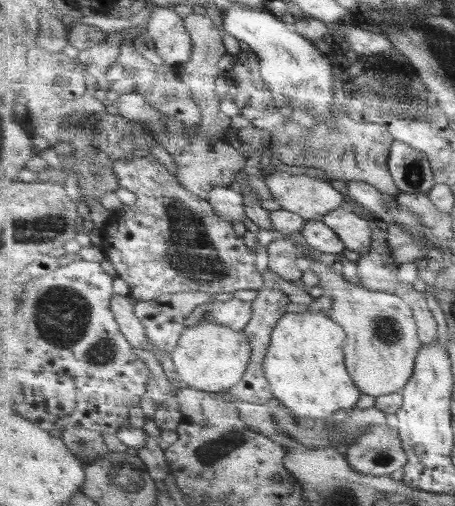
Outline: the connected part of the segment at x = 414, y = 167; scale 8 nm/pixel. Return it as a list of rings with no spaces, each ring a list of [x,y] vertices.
[[[396,141],[390,155],[390,168],[397,185],[407,193],[430,193],[436,177],[430,157],[403,141]]]

